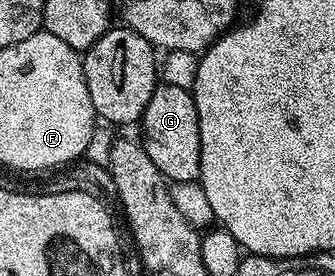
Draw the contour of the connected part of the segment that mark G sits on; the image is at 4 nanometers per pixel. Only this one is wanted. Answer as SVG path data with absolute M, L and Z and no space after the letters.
M160 82L148 100L139 122L143 127L141 142L151 161L166 180L198 182L201 176L201 140L199 139L198 112L195 111L190 90Z

